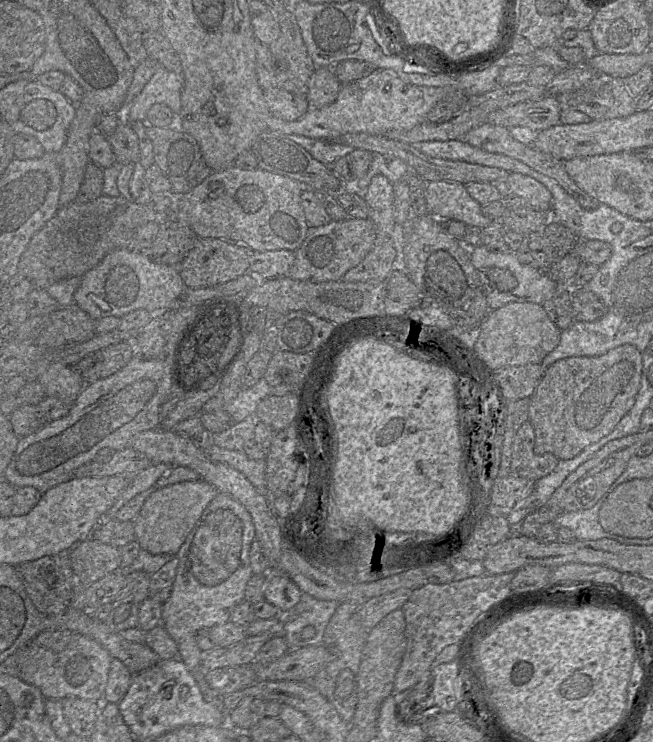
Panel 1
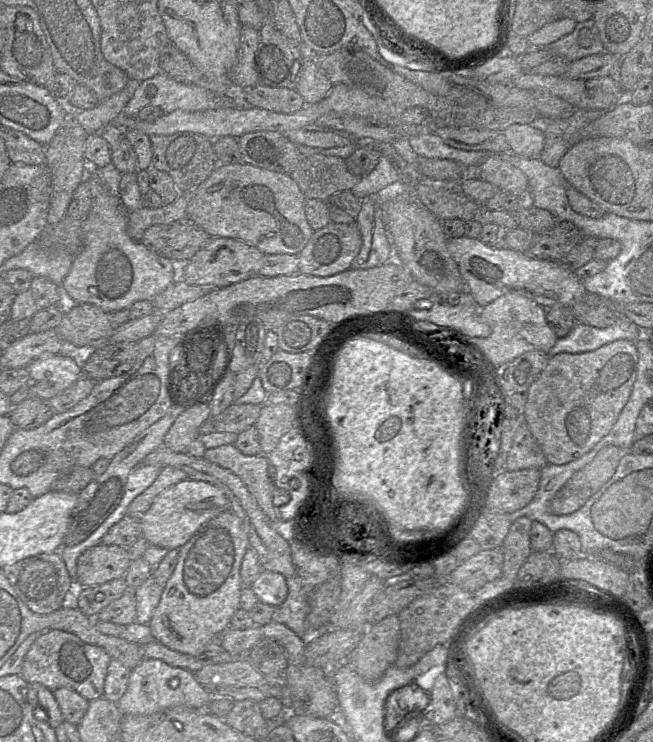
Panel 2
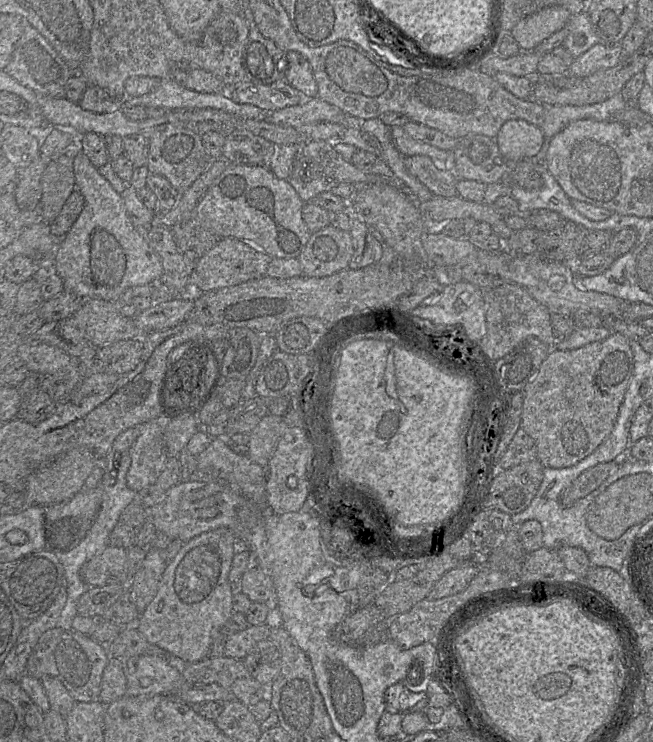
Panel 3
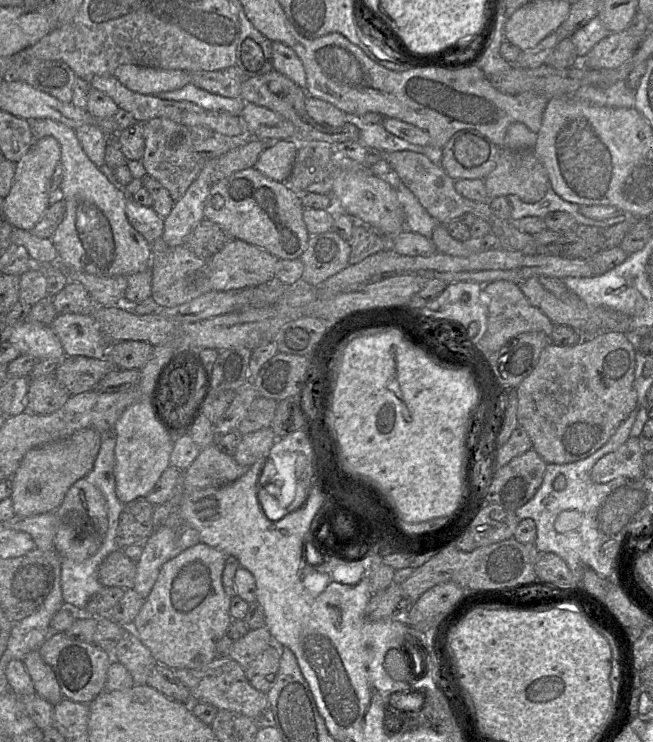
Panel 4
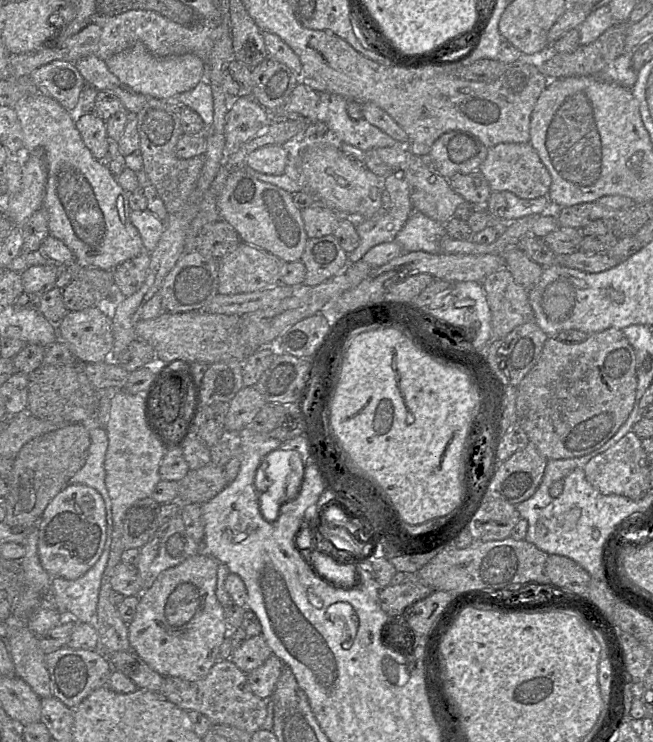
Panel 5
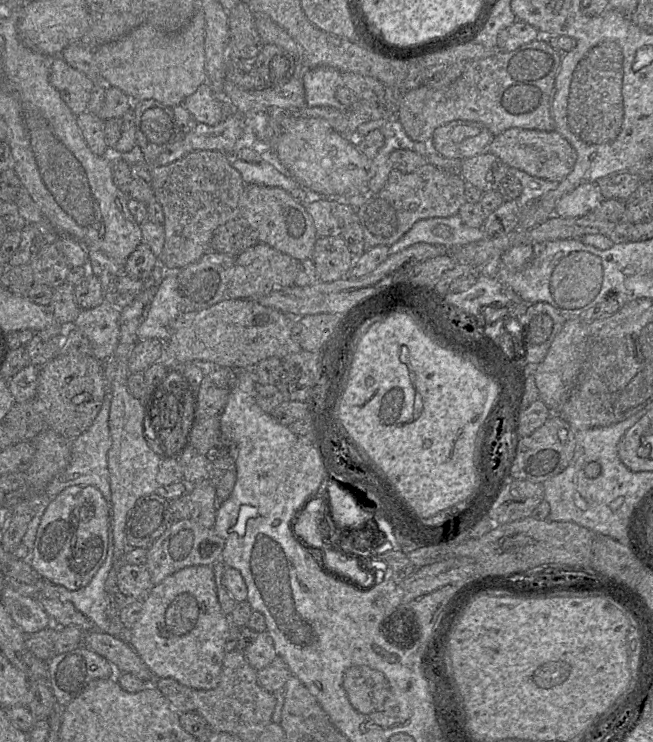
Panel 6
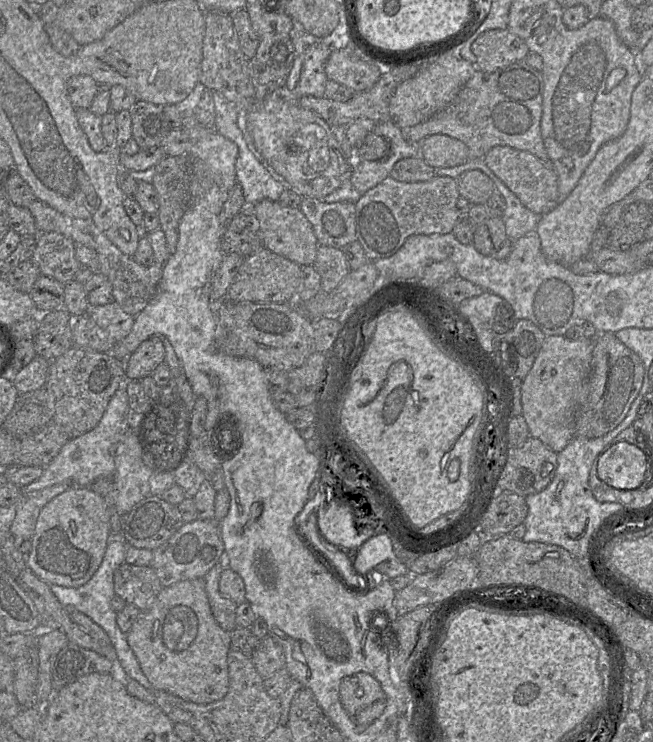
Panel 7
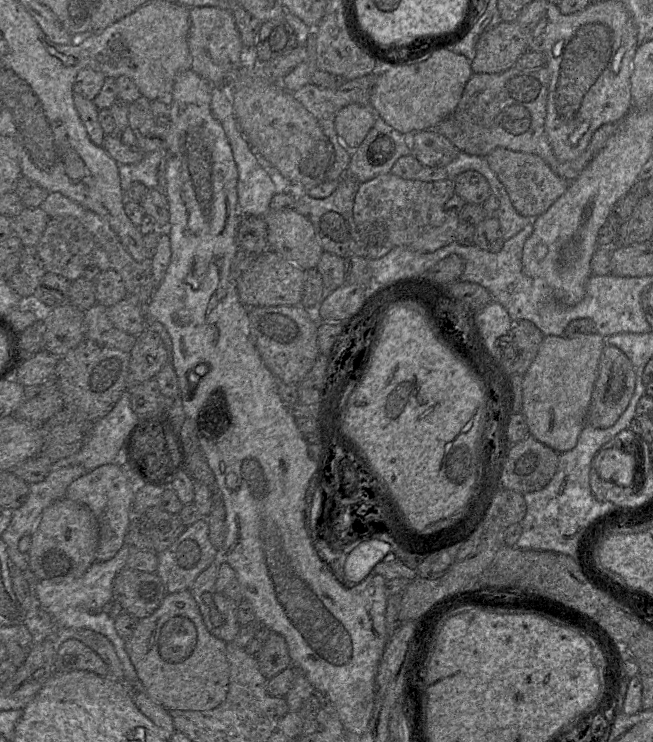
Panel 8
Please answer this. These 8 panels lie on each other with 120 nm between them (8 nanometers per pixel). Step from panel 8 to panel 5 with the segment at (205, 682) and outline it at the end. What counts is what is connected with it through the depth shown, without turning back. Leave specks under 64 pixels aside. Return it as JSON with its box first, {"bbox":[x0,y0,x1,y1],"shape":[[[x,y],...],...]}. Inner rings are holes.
{"bbox":[128,553,229,681],"shape":[[[199,553],[169,568],[139,596],[135,617],[128,624],[131,649],[163,677],[199,681],[219,661],[219,650],[229,634],[225,608],[216,595],[219,562]]]}

